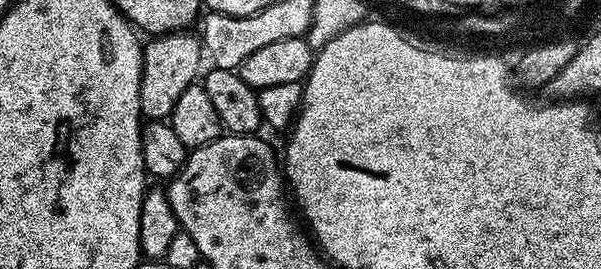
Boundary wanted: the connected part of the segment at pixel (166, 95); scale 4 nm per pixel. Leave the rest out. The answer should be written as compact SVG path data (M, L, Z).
M190 30L174 31L168 35L157 35L143 43L143 64L141 65L140 116L144 120L170 120L173 105L189 85L200 78L199 62L204 62L205 52L200 36Z

